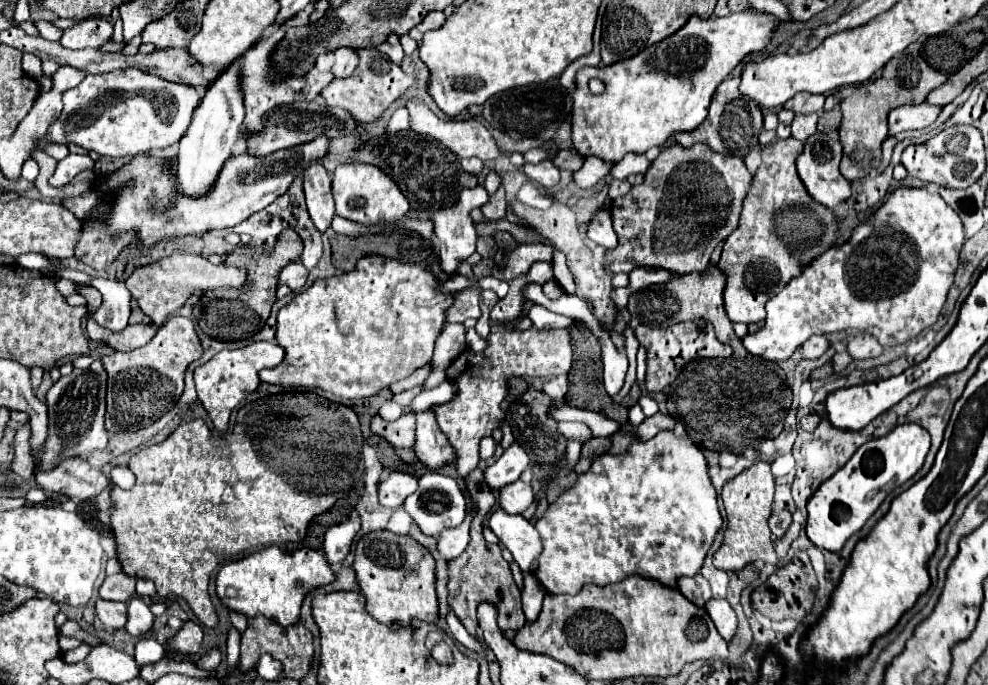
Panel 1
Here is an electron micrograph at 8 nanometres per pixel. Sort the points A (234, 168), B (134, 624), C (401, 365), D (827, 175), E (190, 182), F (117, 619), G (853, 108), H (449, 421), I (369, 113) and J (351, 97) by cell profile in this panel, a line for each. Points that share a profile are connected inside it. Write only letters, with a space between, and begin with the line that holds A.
A
B
C
D
E
F
G
H
I J

